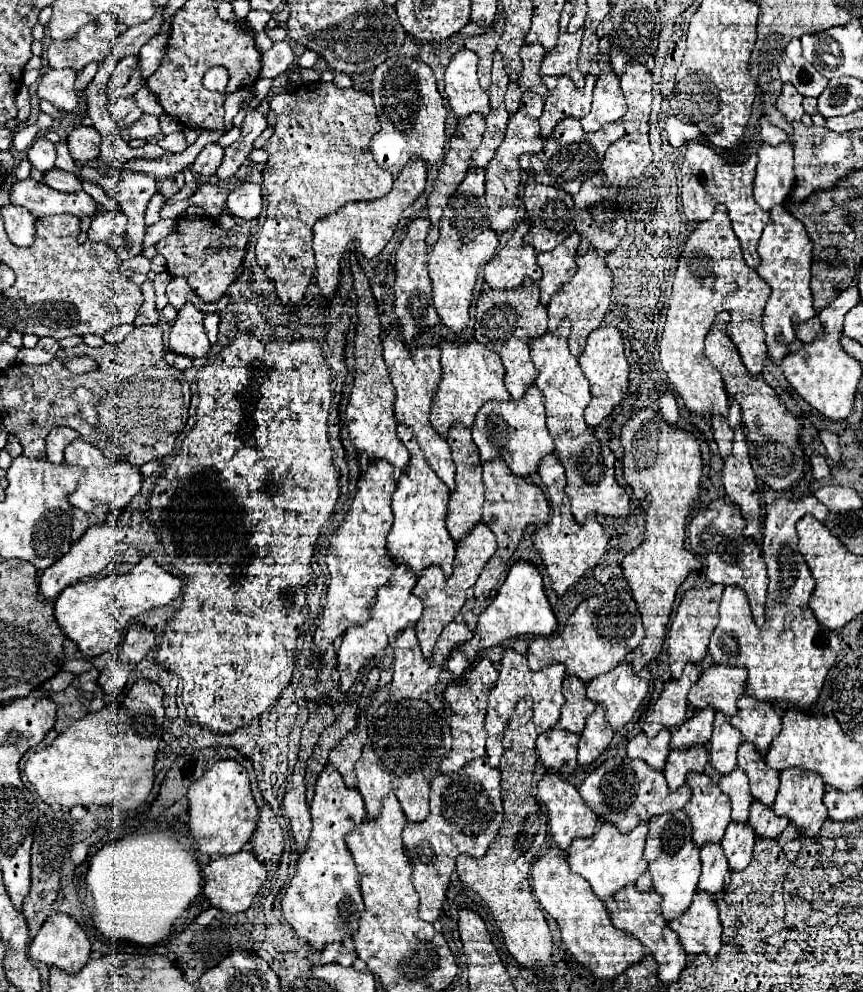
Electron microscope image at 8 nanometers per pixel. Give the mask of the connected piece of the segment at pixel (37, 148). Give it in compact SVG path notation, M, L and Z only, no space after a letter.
M36 138L34 144L28 148L26 156L34 168L38 168L40 172L46 172L46 170L54 168L56 146L46 138Z

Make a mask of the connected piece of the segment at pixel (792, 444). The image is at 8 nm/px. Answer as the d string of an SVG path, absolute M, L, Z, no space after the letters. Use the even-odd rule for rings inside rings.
M722 312L714 318L714 326L706 336L706 358L718 368L722 374L726 392L740 402L742 408L742 422L746 424L746 444L750 448L750 460L756 476L774 490L784 490L796 484L804 472L804 456L798 448L798 420L782 406L774 394L774 390L760 378L750 376L746 366L740 360L740 354L726 334L726 324L730 322L730 314ZM774 442L774 444L772 444Z

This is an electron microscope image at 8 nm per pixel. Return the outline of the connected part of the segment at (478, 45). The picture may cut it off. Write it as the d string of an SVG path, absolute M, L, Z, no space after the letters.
M488 30L488 32L480 34L480 36L466 38L466 42L464 42L464 48L472 50L480 58L478 70L480 70L482 82L488 82L488 72L492 68L492 54L496 52L498 40L500 40L500 34L494 32L494 30Z

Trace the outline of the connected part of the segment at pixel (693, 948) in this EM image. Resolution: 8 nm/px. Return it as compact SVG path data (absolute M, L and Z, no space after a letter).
M696 892L690 908L682 916L670 920L668 926L680 936L680 942L690 956L708 954L712 958L722 948L718 908L714 898L704 896L704 892Z

